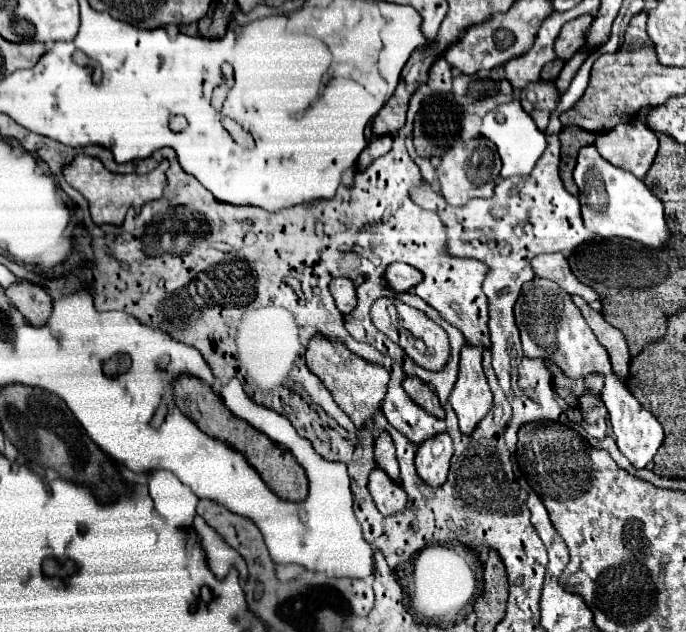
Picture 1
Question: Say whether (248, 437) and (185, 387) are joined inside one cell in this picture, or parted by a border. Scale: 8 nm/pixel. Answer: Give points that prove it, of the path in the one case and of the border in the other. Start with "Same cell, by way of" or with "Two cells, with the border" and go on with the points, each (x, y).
Same cell, by way of (214, 414)

